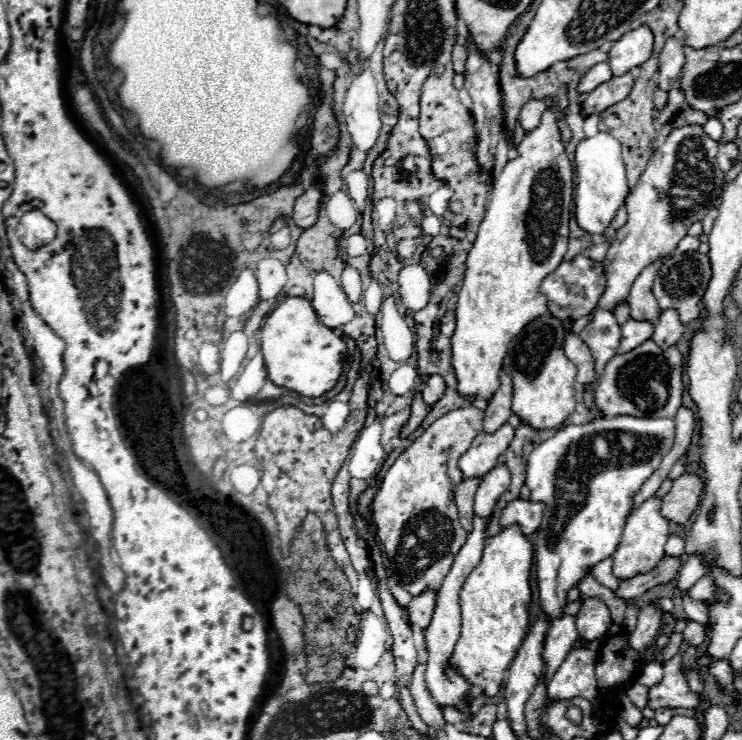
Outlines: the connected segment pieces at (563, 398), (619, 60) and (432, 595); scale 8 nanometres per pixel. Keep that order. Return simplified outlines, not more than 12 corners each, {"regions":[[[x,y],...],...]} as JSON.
{"regions":[[[538,316],[510,342],[512,410],[538,430],[574,412],[568,322]],[[648,26],[624,34],[610,50],[614,76],[644,64],[654,50]],[[426,588],[406,608],[422,630],[434,614],[436,590]]]}

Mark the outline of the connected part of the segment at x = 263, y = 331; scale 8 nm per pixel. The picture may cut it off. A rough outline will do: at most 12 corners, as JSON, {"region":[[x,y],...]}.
{"region":[[302,296],[260,328],[268,378],[302,396],[330,392],[346,342]]}

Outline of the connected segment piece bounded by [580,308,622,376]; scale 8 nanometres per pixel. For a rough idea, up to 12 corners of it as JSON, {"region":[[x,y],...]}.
{"region":[[596,308],[580,338],[592,352],[596,374],[620,344],[610,310]]}

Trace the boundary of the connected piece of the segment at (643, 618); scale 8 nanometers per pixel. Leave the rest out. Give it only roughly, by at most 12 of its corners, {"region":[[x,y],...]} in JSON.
{"region":[[654,600],[640,606],[632,648],[644,650],[656,638],[664,610]]}

